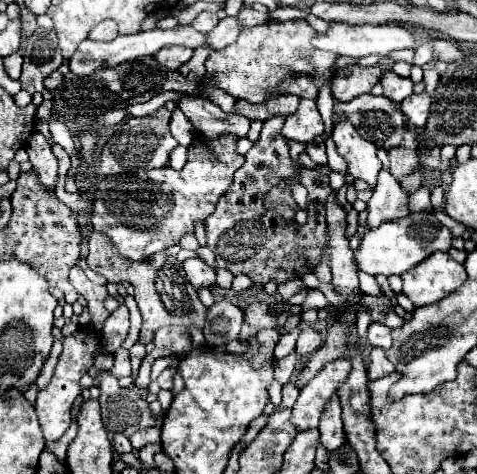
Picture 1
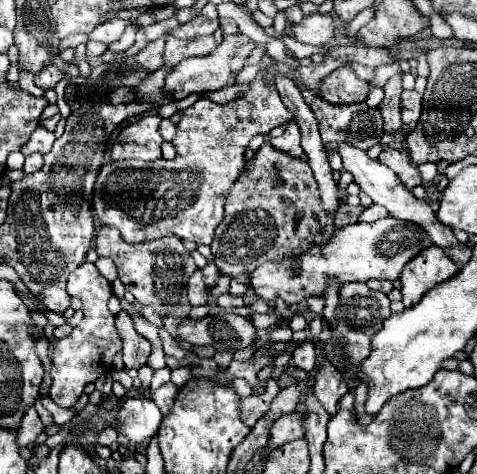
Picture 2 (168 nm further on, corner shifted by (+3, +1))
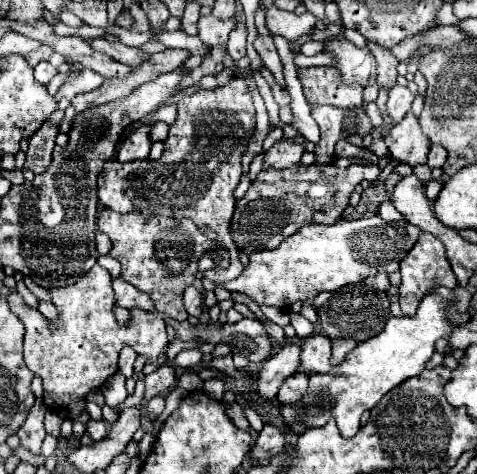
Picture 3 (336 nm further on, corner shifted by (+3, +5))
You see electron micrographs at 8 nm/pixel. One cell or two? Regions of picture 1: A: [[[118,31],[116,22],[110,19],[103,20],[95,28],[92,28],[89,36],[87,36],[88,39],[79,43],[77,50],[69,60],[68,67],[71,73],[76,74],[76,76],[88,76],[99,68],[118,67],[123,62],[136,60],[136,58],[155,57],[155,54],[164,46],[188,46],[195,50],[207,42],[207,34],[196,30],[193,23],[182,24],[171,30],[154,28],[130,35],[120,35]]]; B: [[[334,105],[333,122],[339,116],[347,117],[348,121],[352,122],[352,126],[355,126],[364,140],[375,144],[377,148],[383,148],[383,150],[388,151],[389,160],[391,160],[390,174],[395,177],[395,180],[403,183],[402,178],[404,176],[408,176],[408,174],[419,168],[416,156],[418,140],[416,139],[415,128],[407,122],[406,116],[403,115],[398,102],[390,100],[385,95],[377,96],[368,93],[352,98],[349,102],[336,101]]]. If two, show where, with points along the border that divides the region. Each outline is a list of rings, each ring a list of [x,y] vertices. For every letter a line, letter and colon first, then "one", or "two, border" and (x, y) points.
A: two, border (119, 35), (108, 41), (88, 39)
B: two, border (407, 122), (401, 143), (387, 150)

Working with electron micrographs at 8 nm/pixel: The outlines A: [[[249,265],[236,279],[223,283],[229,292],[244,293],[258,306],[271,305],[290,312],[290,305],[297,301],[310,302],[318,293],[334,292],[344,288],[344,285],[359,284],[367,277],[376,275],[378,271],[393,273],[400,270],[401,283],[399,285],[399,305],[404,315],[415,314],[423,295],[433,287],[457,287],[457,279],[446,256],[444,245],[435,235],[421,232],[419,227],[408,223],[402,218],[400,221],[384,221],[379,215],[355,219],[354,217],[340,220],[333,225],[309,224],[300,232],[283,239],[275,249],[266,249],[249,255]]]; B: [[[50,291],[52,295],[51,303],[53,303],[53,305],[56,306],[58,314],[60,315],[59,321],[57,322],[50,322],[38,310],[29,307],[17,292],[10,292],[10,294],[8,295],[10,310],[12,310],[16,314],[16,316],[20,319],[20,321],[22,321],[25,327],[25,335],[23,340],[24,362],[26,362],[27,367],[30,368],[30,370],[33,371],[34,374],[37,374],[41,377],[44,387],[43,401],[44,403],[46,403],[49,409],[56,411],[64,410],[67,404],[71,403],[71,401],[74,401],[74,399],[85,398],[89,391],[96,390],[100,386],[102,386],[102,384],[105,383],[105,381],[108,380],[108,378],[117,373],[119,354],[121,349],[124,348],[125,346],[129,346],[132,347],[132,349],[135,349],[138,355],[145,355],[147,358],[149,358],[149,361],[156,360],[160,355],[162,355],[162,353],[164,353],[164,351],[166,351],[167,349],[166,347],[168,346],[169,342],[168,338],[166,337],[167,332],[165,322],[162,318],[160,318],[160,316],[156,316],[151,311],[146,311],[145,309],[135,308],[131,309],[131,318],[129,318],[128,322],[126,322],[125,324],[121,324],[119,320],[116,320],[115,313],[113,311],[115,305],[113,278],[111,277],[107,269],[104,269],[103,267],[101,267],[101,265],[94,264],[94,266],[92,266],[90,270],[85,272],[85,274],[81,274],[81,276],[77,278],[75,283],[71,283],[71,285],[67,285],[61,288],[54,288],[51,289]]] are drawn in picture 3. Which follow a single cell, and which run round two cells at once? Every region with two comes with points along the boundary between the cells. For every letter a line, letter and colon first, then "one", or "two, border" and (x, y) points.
A: two, border (421, 232), (417, 241), (398, 263), (399, 269)
B: one

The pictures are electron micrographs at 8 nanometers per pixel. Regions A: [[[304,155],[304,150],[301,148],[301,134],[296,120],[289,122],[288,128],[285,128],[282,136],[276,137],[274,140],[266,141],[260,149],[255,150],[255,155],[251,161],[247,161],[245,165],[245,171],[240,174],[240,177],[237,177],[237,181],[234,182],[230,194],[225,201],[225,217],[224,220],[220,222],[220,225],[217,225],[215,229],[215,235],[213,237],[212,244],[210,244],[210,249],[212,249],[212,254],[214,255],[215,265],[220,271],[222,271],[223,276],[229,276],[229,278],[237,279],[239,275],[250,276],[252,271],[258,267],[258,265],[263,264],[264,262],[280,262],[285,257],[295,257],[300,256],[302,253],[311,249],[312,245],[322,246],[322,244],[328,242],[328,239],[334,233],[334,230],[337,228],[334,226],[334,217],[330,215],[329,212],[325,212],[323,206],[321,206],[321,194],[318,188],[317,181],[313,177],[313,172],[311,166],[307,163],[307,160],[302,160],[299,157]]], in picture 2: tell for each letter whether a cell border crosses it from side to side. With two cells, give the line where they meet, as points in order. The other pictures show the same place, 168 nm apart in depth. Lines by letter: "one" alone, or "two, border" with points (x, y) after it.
A: two, border (270, 141), (273, 148), (298, 158)

